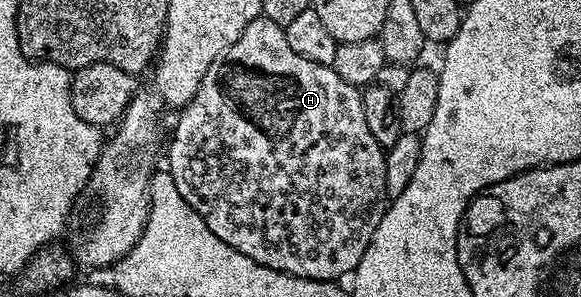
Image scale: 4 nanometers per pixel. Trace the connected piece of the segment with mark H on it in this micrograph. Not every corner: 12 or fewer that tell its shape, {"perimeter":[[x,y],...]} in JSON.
{"perimeter":[[259,17],[167,170],[259,265],[337,281],[387,206],[361,91]]}

